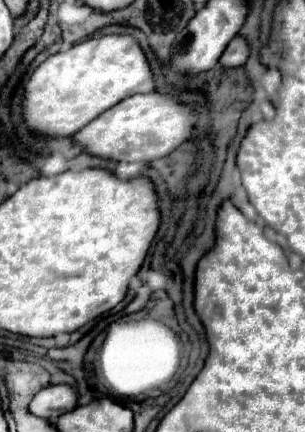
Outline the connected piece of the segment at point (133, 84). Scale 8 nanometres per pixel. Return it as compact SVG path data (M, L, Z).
M92 36L70 50L50 56L34 70L26 86L24 118L38 134L68 136L76 134L84 124L90 124L120 100L140 92L152 92L154 88L156 80L152 66L134 36Z

